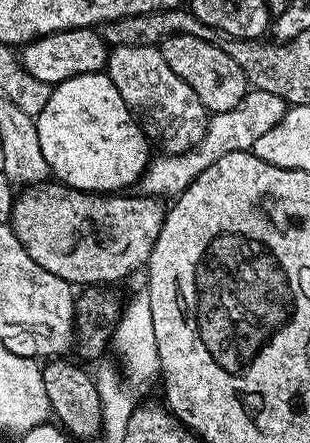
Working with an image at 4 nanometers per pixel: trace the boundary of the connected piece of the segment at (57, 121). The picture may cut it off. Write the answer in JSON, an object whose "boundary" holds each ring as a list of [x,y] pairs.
{"boundary":[[[103,72],[73,76],[69,80],[58,83],[51,91],[49,104],[41,108],[39,117],[35,119],[35,127],[37,136],[41,140],[41,153],[45,156],[48,171],[64,186],[71,186],[74,190],[126,191],[131,186],[134,187],[143,177],[143,172],[152,157],[152,147],[149,145],[147,135],[135,121],[125,100],[121,100],[121,92],[113,88],[113,80],[109,80]]]}

